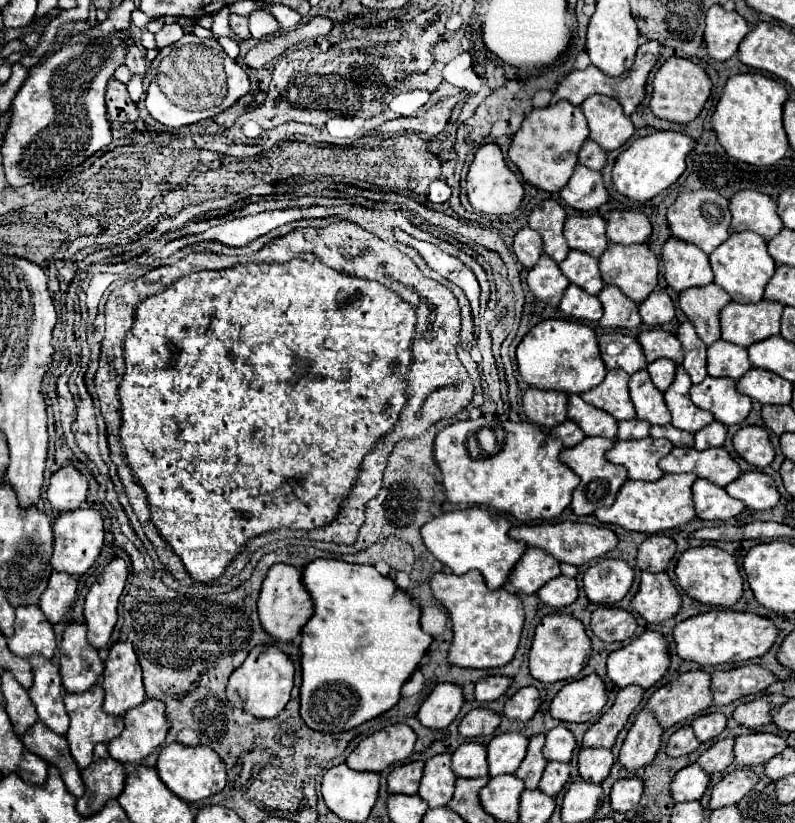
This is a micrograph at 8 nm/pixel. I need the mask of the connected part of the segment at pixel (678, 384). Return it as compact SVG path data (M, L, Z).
M678 366L672 386L664 392L664 400L672 414L672 426L694 434L708 426L714 420L714 416L712 412L700 410L690 402L690 386L692 380L688 378L688 372L682 366Z

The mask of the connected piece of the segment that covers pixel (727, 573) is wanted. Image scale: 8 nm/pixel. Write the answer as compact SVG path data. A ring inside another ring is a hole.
M696 546L688 548L676 562L674 568L678 586L692 596L700 604L710 604L710 606L720 606L720 608L730 608L734 606L740 596L742 596L742 576L738 572L736 560L732 554L728 554L722 548L716 546Z

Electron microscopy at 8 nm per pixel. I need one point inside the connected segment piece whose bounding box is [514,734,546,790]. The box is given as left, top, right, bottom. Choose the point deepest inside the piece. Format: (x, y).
(530, 771)

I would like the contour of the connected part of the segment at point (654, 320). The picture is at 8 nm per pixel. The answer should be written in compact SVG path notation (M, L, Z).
M654 290L638 308L640 318L646 326L660 326L674 318L674 304L662 290Z

